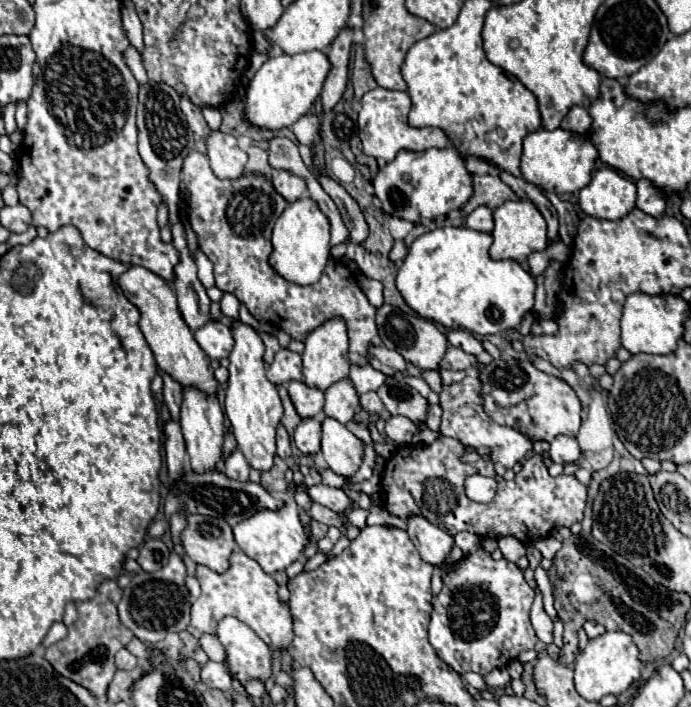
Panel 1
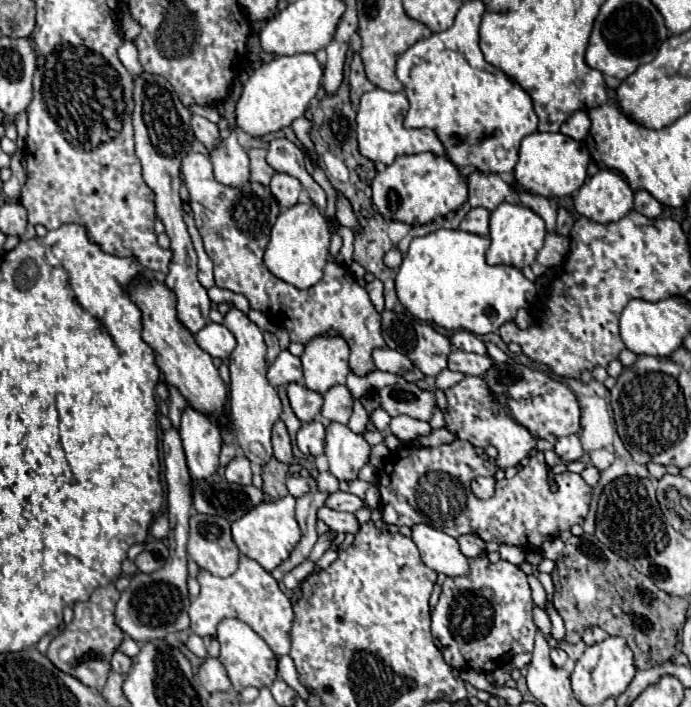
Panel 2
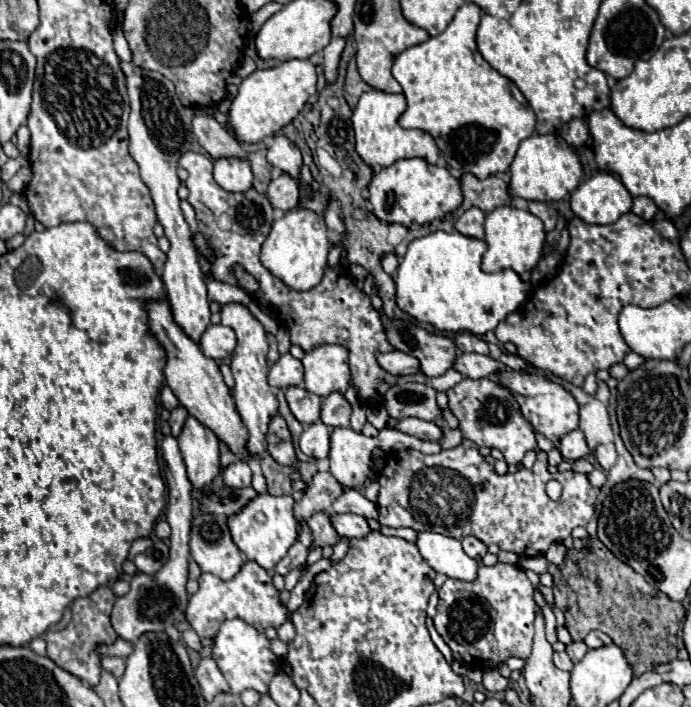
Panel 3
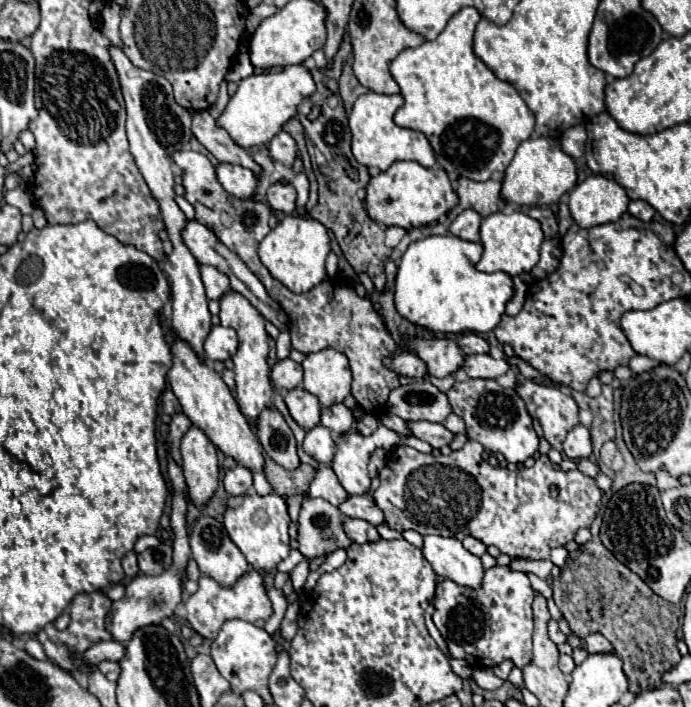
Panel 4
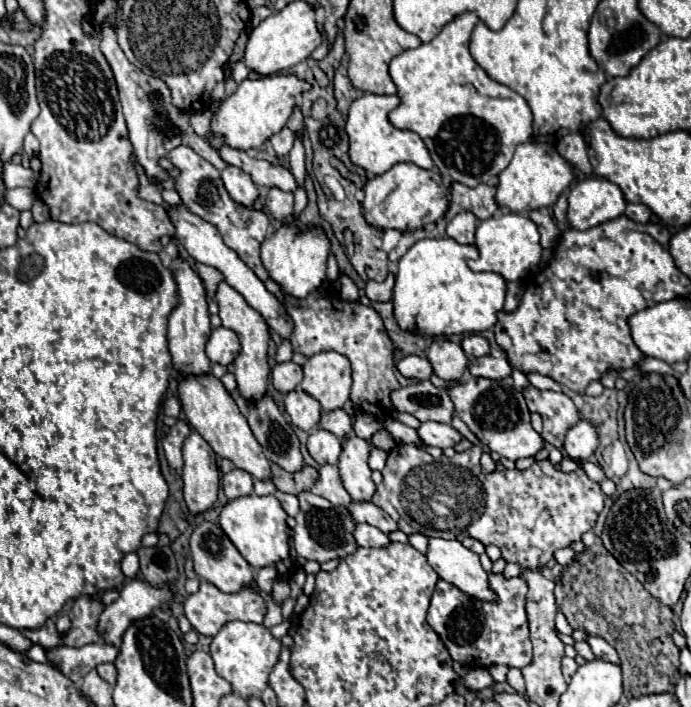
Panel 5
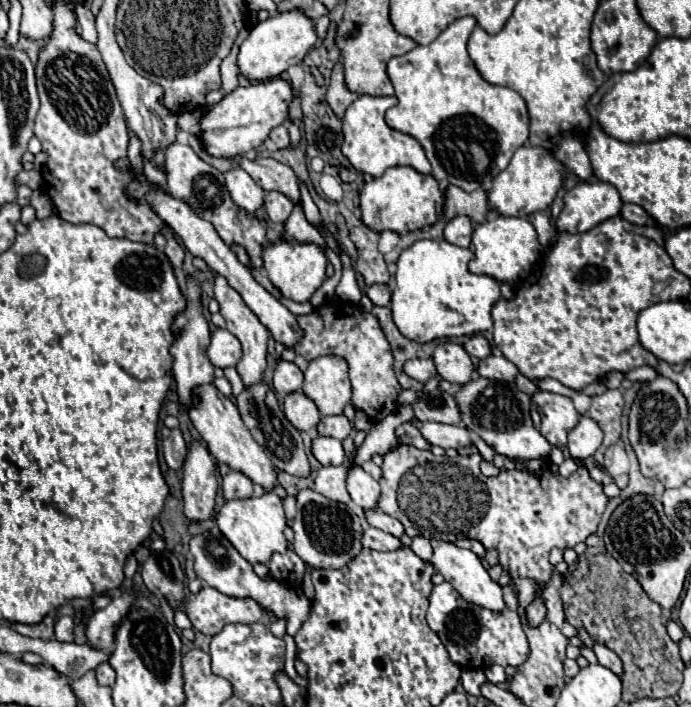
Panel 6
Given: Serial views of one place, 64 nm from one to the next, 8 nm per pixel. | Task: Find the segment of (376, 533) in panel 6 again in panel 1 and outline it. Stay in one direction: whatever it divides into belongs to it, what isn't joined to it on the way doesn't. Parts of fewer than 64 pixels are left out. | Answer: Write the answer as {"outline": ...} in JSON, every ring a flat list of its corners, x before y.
{"outline":[[312,504,310,508,310,516,326,526,336,526,336,528,342,528,342,526,348,526,348,516,346,514,338,514,338,512,332,512,330,508,322,506,322,504]]}

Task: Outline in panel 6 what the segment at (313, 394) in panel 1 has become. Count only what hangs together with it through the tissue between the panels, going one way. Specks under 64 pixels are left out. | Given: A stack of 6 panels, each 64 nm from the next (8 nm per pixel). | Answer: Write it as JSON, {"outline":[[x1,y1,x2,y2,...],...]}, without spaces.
{"outline":[[296,390,286,396,284,414,298,430,304,432,310,432,320,422,320,412,316,404,312,404,312,400,308,400,308,396,304,396,302,390]]}

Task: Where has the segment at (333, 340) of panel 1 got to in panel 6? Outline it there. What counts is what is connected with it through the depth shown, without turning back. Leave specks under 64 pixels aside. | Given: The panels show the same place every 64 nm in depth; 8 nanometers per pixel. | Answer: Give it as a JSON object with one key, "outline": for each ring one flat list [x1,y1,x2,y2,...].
{"outline":[[336,356,312,360,304,372,302,392,318,406,322,416,342,414,352,398,346,362]]}

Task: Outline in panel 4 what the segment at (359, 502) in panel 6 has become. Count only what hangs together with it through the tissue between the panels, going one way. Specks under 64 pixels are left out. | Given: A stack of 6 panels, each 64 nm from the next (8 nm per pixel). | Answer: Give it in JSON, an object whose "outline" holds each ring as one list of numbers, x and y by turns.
{"outline":[[380,426,380,428,378,428,372,436,368,436,368,438,366,438,366,436,360,436,356,430,352,430,352,432,342,434,342,436,336,440,338,452,336,452,334,460,332,460,332,470,336,472,340,484,344,486,344,490,346,490,350,496,362,496,362,494,366,494,366,492,370,490,368,460,370,460,372,452,374,452,376,448,394,448,394,446,400,446,400,444,412,446,412,448,416,448,416,450,420,450,420,452,426,452,426,454,432,452,432,446,430,446,428,442,422,442,422,440,418,440,416,436,400,436,400,434,392,432,392,430,388,430,386,426]]}

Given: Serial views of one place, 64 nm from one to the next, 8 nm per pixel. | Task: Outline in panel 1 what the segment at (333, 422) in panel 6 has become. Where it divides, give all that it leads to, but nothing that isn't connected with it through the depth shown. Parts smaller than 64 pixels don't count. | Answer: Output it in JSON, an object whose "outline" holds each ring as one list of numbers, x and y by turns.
{"outline":[[340,380,336,384,332,384,326,392,326,404,324,404,324,414,346,424,354,418,356,410,360,408,360,400,358,394,352,386,350,380]]}

